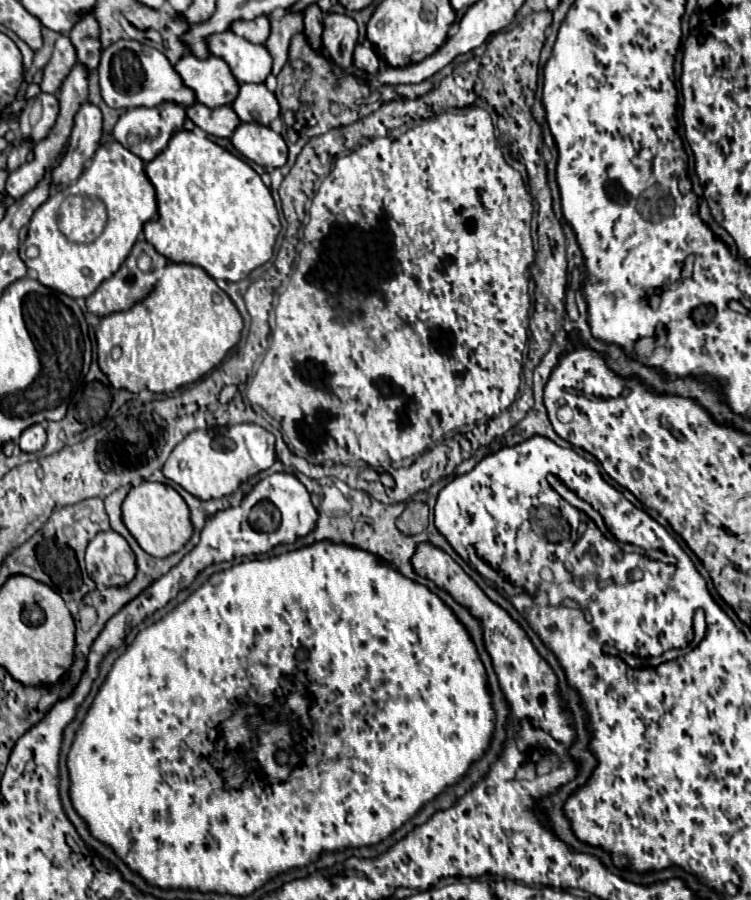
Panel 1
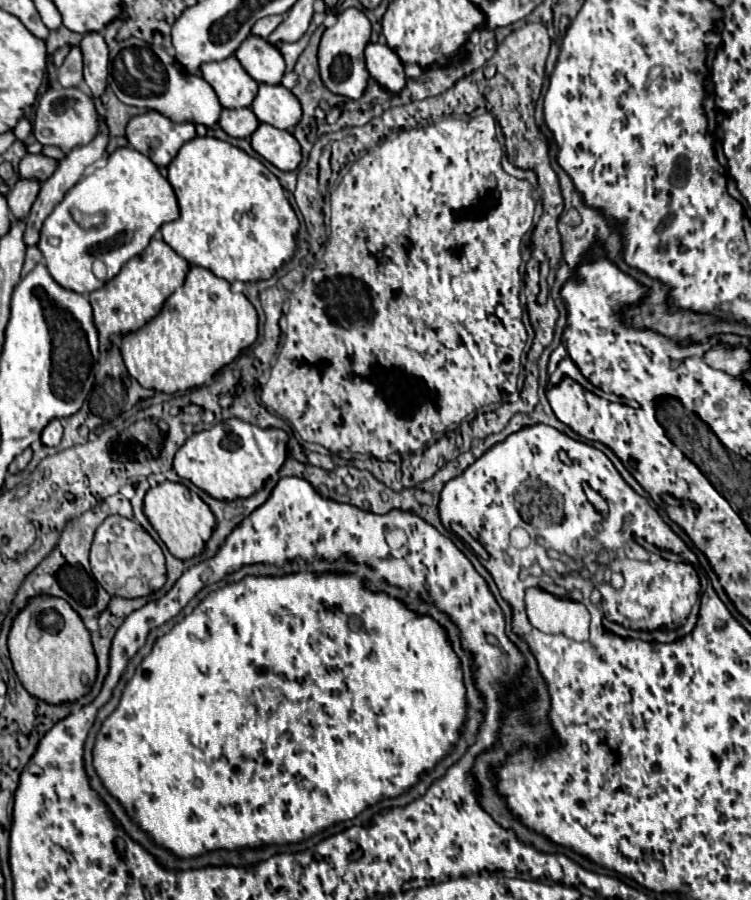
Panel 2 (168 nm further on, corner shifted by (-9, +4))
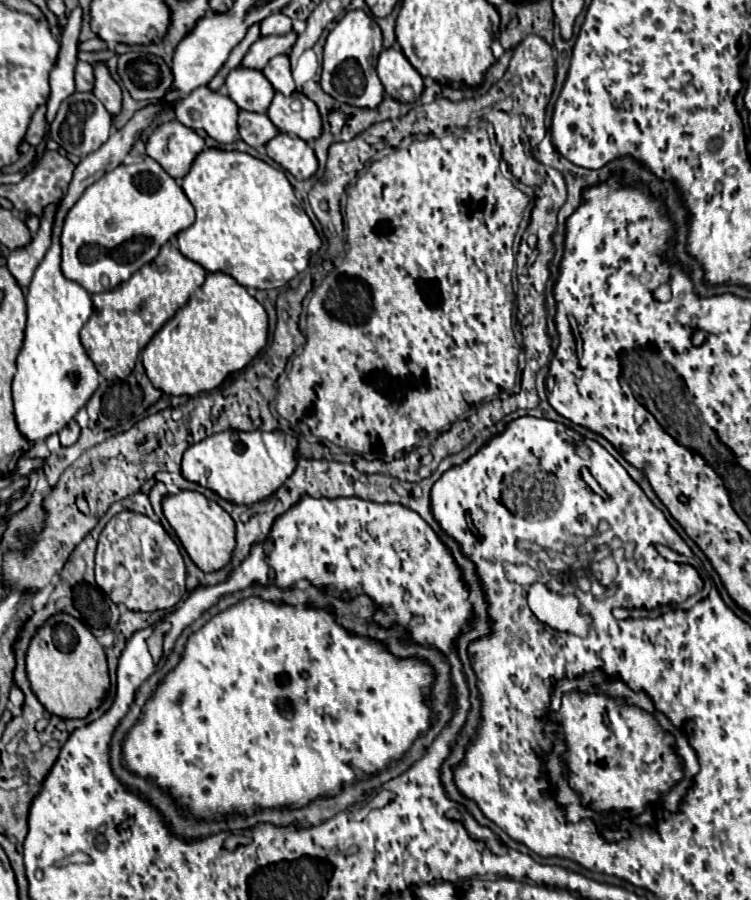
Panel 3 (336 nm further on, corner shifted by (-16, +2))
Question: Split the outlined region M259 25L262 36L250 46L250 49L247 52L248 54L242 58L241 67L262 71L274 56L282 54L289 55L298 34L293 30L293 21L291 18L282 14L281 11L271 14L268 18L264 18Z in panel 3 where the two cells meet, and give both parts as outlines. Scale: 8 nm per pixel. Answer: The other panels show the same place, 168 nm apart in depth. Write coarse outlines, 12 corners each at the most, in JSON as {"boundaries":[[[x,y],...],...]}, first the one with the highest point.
{"boundaries":[[[281,11],[264,18],[262,36],[283,36],[293,21]],[[297,35],[260,36],[241,67],[260,71],[274,56],[289,55]]]}

